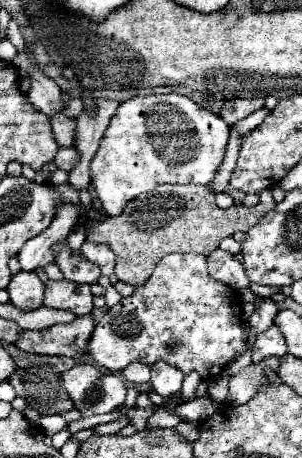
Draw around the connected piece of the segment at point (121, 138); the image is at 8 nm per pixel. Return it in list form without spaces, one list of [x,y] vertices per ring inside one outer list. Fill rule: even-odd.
[[[145,95],[121,103],[91,161],[91,181],[107,215],[119,215],[141,193],[161,183],[209,185],[225,157],[227,123],[199,103],[177,95]]]

